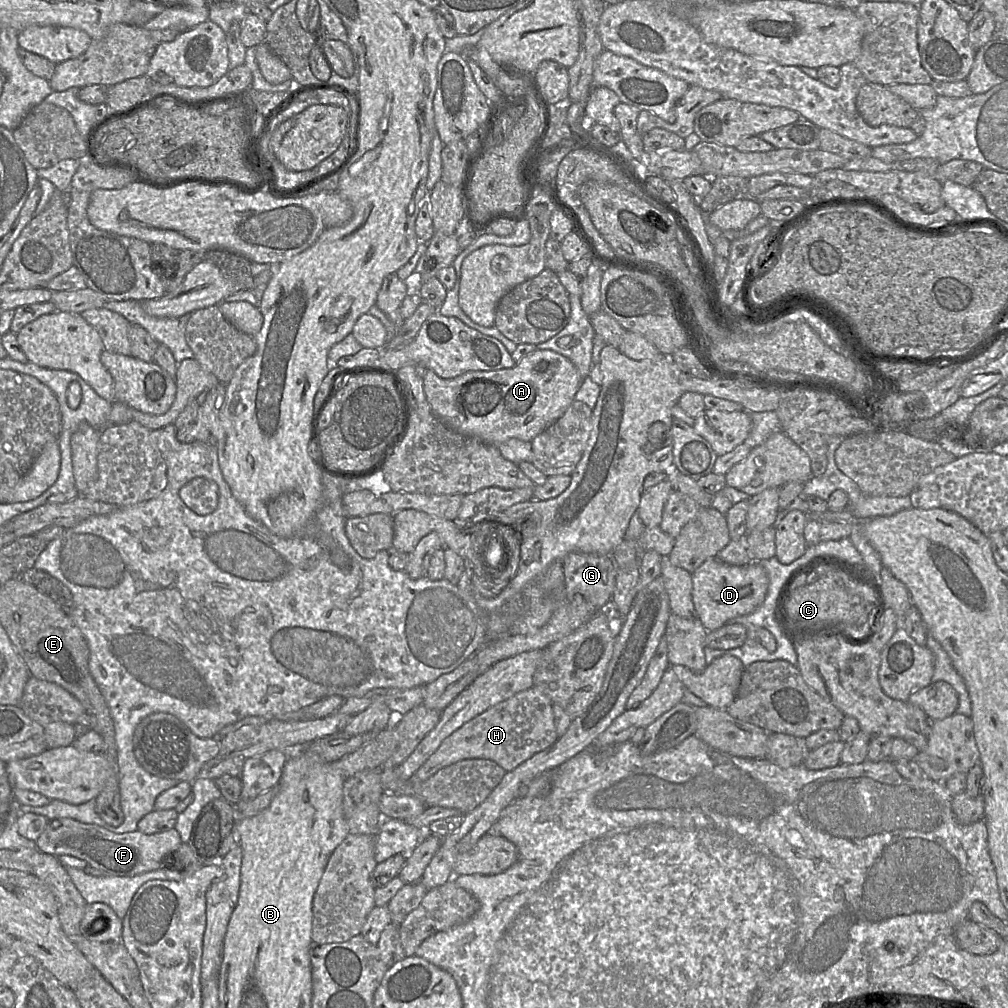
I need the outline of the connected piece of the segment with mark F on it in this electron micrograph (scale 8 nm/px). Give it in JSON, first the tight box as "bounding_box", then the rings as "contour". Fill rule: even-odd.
{"bounding_box":[35,818,181,877],"contour":[[[71,818],[49,820],[44,831],[35,841],[36,850],[54,855],[69,855],[85,861],[90,867],[101,870],[105,875],[132,877],[157,870],[166,864],[168,857],[181,845],[181,837],[175,829],[169,829],[155,834],[143,834],[139,830],[127,833],[115,833],[103,827],[85,824]]]}

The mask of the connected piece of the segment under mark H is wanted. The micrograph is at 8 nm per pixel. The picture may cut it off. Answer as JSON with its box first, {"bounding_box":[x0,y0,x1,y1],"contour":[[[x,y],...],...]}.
{"bounding_box":[415,686,557,781],"contour":[[[532,686],[463,724],[440,744],[415,775],[425,781],[439,770],[465,759],[492,760],[505,771],[512,771],[557,740],[552,702]]]}

